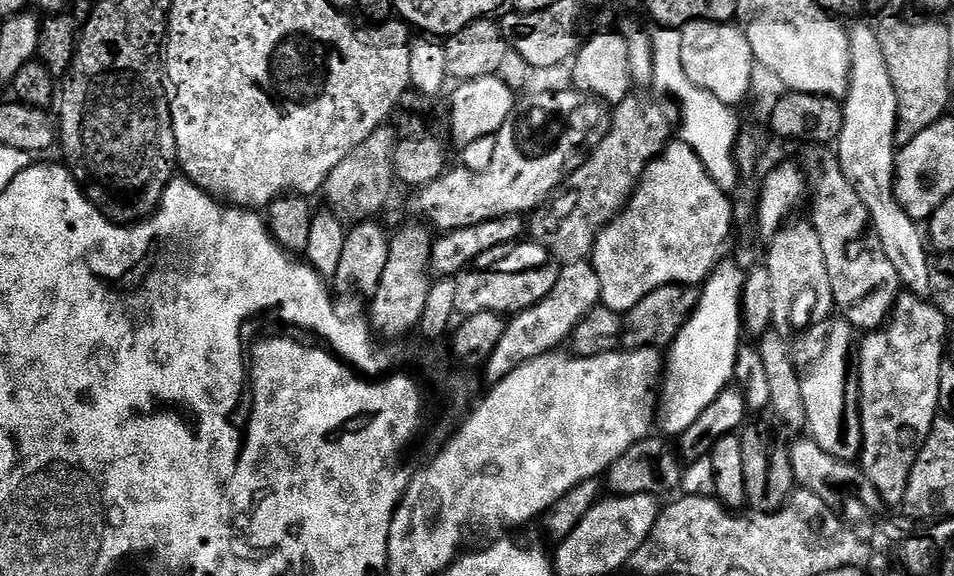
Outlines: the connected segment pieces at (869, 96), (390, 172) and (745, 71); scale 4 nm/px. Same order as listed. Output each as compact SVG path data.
M851 25L848 36L852 55L851 88L842 104L844 125L839 140L835 141L834 155L871 212L872 223L886 256L898 272L901 285L911 295L926 298L931 295L931 261L926 252L926 238L919 223L896 197L896 95L890 82L890 70L886 70L886 57L882 55L882 46L878 46L875 27Z
M381 126L349 154L326 178L322 196L328 200L329 209L344 225L358 225L373 221L392 196L392 187L397 187L396 145L398 137L392 126Z
M723 19L696 20L693 24L684 25L682 36L682 65L690 81L696 87L709 91L715 98L731 106L739 106L744 100L751 97L751 84L754 72L758 67L754 58L754 50L750 50L748 33L743 27L735 28L737 25L732 22L725 22Z

